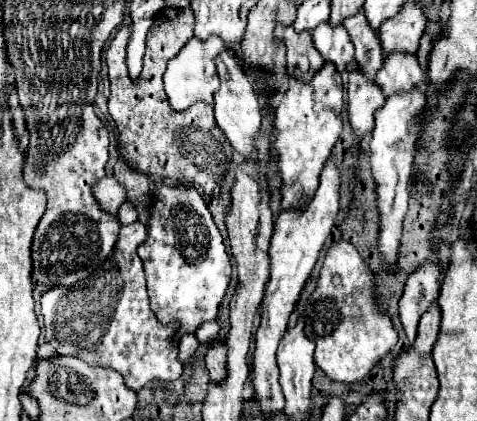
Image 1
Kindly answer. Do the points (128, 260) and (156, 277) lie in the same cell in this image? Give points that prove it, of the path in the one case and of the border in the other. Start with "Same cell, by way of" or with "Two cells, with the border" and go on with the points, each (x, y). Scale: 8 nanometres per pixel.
Two cells, with the border (146, 224), (148, 228), (147, 240), (138, 247), (138, 255), (141, 257), (145, 270), (150, 307), (160, 325), (176, 324), (176, 328)

